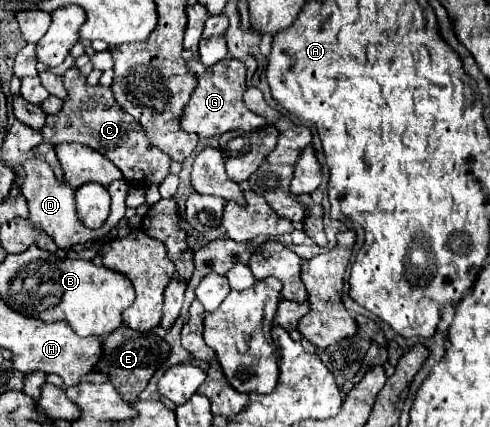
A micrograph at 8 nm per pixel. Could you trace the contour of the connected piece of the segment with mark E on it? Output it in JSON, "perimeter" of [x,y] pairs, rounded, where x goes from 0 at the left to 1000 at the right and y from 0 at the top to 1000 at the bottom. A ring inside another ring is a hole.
{"perimeter":[[[245,761],[237,775],[229,775],[224,785],[216,785],[208,794],[208,836],[196,850],[192,869],[212,874],[233,897],[237,916],[249,925],[249,934],[257,944],[273,944],[282,934],[282,925],[294,916],[306,883],[314,878],[331,836],[339,841],[343,827],[347,827],[343,803],[335,794],[327,794],[322,785],[314,785],[310,775],[290,780],[290,775],[273,775],[257,761]]]}

